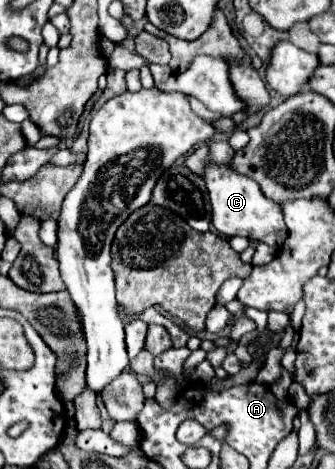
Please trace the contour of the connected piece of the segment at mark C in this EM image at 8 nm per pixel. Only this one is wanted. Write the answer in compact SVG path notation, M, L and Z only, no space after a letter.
M213 140L207 146L211 150L211 160L203 178L213 206L213 226L219 230L219 234L227 238L245 236L255 242L265 242L273 248L283 246L283 240L287 238L287 226L283 222L281 204L265 198L255 180L249 180L229 168L229 160L233 158L235 150L227 142Z

